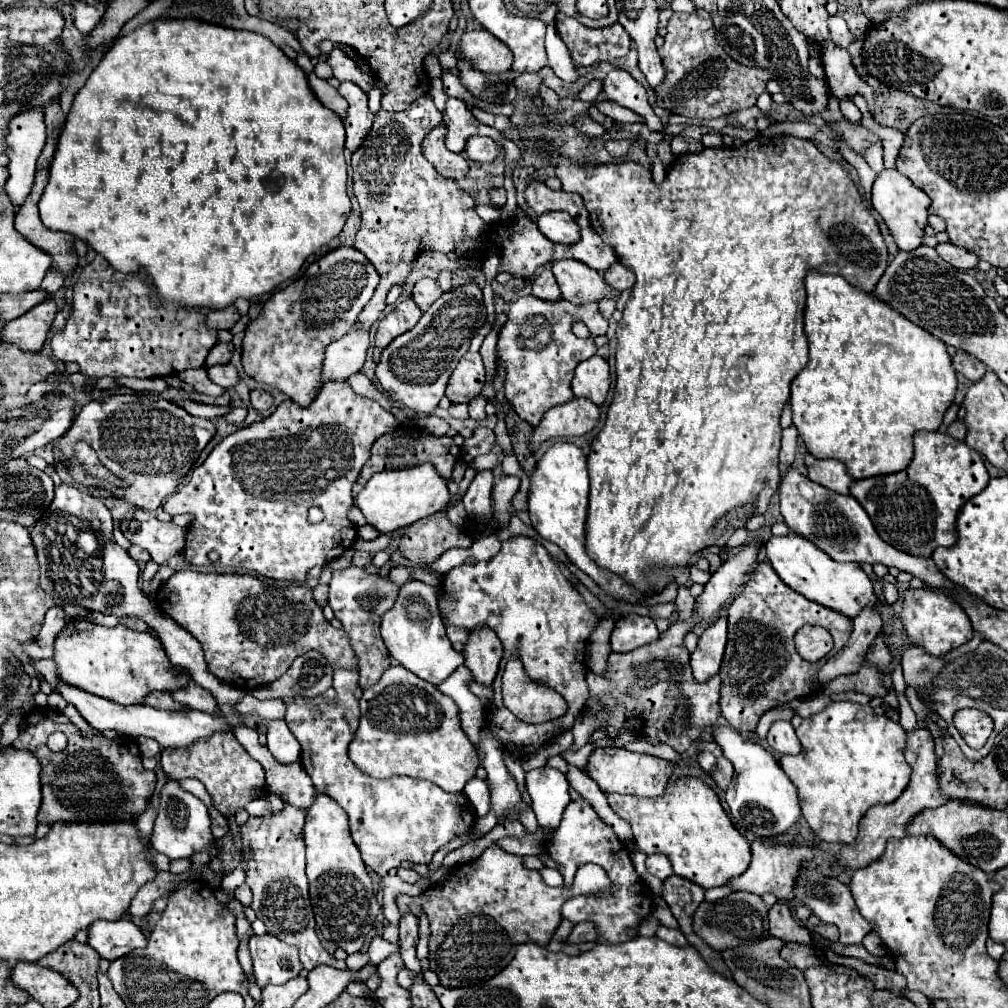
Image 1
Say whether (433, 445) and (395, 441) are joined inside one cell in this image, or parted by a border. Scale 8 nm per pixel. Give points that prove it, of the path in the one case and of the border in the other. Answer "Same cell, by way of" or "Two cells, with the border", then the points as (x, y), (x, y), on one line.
Same cell, by way of (418, 442)

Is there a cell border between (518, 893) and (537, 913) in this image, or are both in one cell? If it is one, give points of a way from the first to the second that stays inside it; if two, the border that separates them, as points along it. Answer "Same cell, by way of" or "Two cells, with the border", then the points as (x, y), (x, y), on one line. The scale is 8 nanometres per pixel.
Same cell, by way of (521, 906)

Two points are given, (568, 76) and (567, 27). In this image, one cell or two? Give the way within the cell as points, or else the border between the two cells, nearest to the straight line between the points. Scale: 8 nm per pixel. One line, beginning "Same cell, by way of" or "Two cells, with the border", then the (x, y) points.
Two cells, with the border (555, 23), (558, 34), (564, 41), (566, 48), (570, 51), (574, 66), (577, 67)

